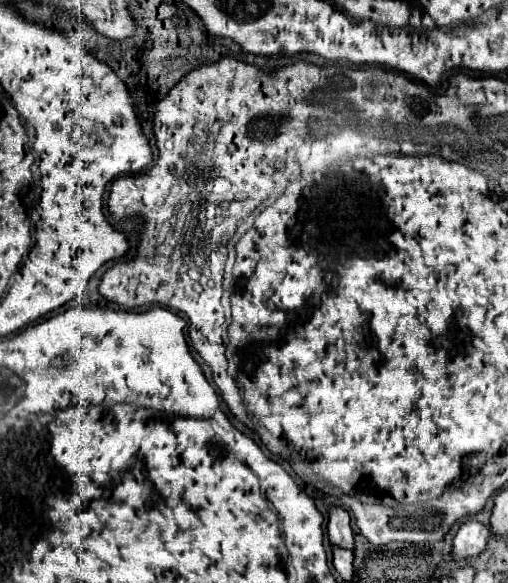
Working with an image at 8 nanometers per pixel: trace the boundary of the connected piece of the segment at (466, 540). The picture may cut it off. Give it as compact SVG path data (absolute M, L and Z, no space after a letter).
M475 519L465 521L459 527L457 537L453 541L453 559L467 559L479 555L485 549L489 535L491 535L489 525L483 525Z

